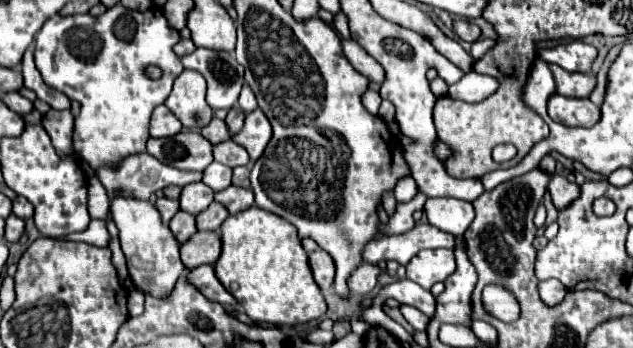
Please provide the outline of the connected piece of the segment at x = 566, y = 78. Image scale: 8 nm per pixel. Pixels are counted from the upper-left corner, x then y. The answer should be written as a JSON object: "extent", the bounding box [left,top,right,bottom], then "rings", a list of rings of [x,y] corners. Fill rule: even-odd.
{"extent":[550,65,596,99],"rings":[[[558,65],[550,67],[556,79],[556,87],[560,95],[566,97],[576,97],[576,99],[588,99],[590,93],[596,87],[596,75],[586,75],[586,73],[570,73]]]}

